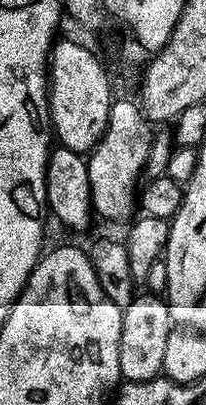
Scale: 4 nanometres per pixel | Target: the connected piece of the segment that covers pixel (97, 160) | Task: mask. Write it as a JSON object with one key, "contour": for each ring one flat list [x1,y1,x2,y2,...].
{"contour":[[128,98,122,99,121,102,120,99,113,101,106,132,86,158,90,172,92,209,99,217,101,214,112,222,133,217,132,202,134,206,138,198,136,181,141,181,144,173,144,165,150,156,153,133,153,123,148,121,148,117,143,114,133,99,132,102]]}

